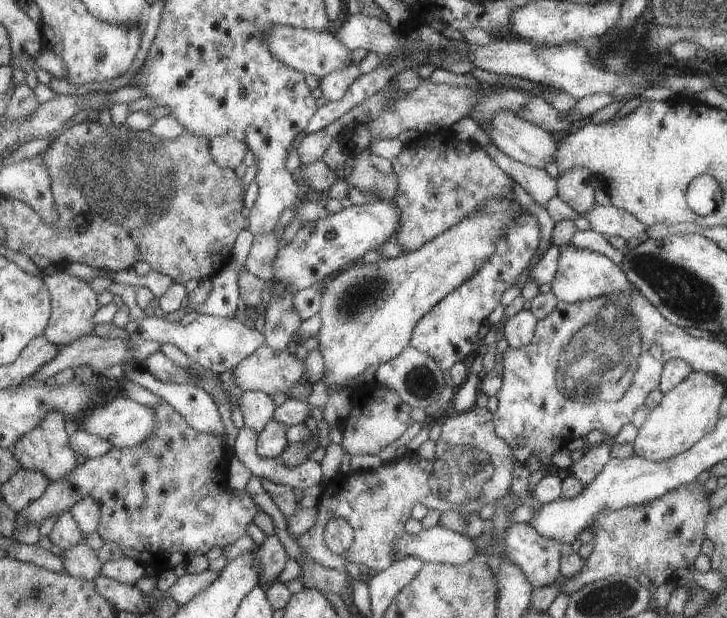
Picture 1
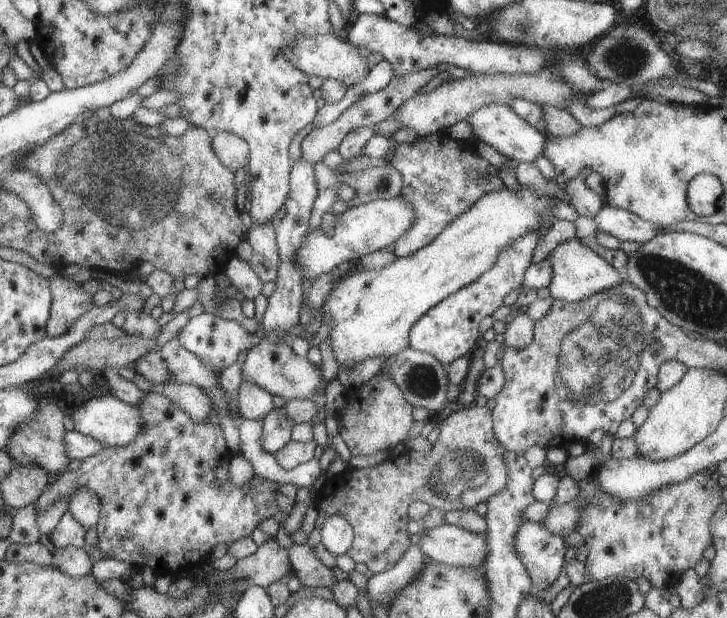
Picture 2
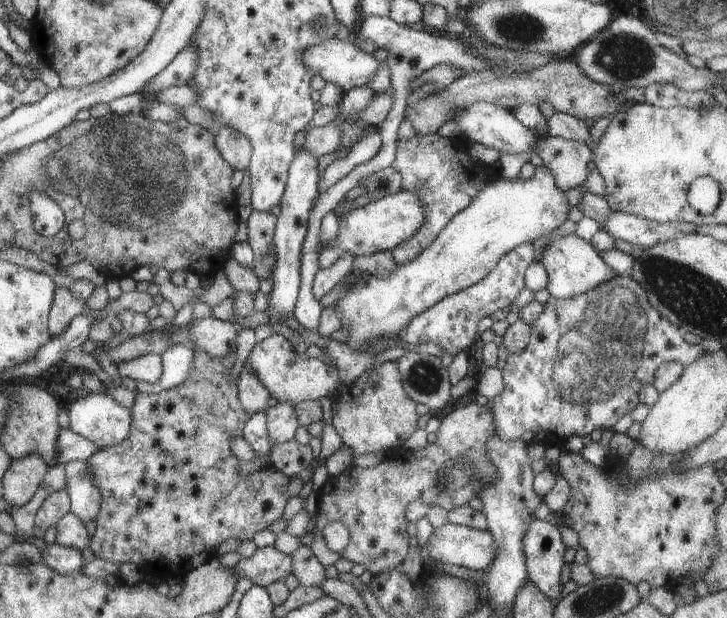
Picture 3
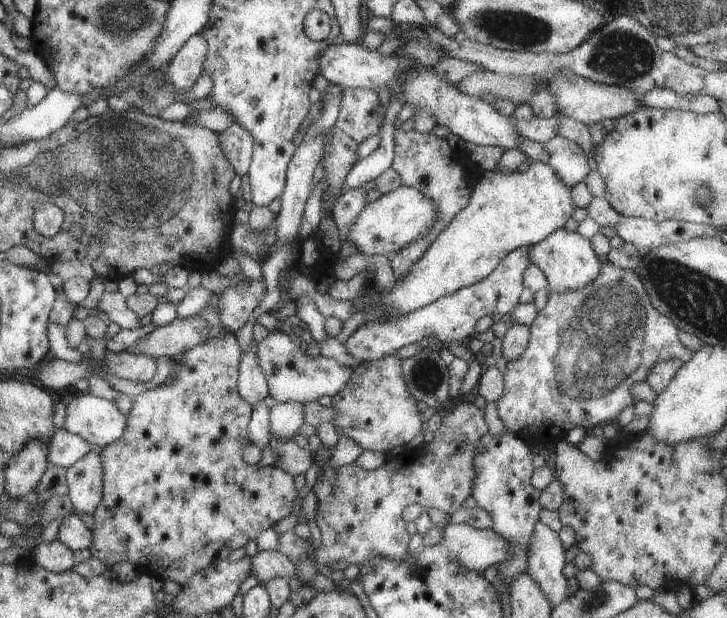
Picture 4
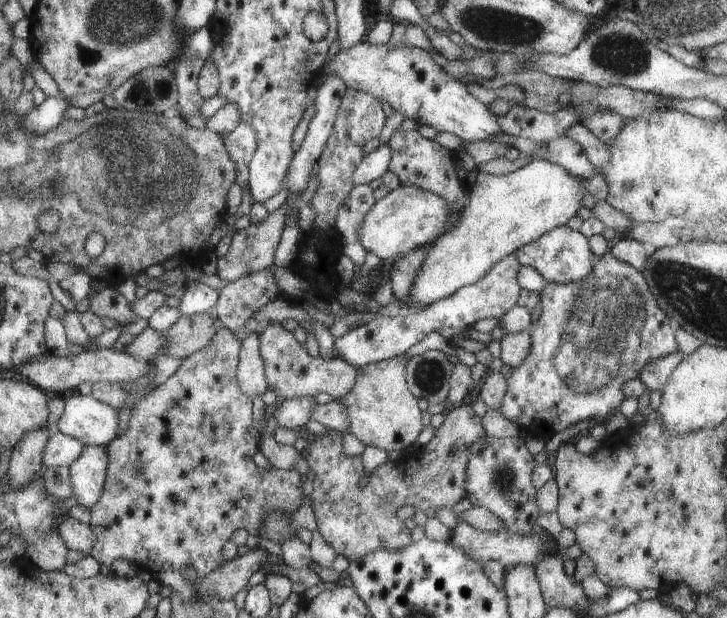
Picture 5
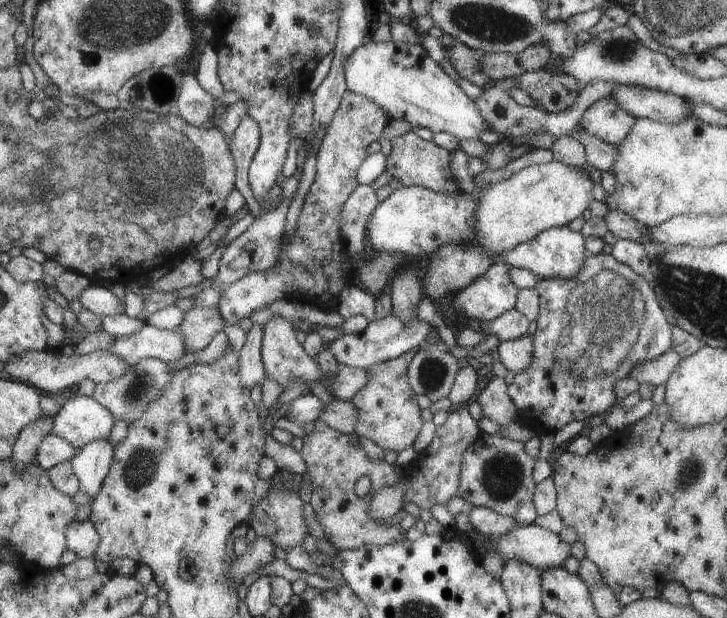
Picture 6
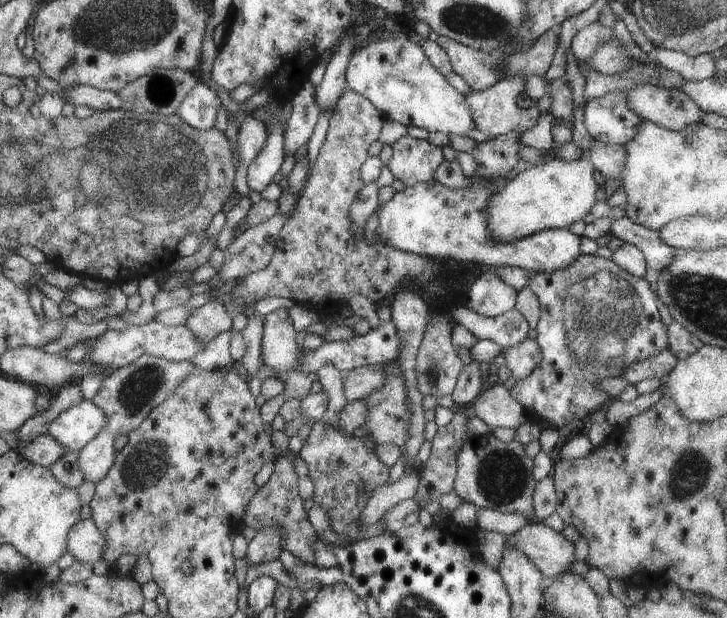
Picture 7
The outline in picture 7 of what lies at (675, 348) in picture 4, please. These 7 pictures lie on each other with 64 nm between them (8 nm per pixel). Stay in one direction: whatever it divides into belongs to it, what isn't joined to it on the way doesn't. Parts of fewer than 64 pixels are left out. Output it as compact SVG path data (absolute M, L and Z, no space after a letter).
M580 254L566 268L553 273L531 273L526 286L538 298L540 306L535 328L540 361L524 379L515 381L509 394L522 406L528 422L539 424L546 420L556 430L568 422L585 423L589 412L597 411L609 397L596 388L599 380L618 377L629 364L650 358L661 348L666 348L667 332L661 324L655 294L649 289L649 284L643 278L623 271L611 260Z

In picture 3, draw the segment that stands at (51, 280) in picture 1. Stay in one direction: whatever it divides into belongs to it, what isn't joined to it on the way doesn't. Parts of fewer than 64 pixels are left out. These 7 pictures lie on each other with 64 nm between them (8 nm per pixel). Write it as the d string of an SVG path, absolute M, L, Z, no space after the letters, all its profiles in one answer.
M57 287L52 310L49 313L49 334L58 335L75 316L81 314L86 307L84 300L74 299L68 292L68 288Z

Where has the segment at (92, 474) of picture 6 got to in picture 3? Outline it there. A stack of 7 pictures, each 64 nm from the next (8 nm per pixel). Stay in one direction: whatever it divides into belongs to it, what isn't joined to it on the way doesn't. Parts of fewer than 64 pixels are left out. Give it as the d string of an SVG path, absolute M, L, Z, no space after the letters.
M71 460L64 464L66 493L70 510L82 523L95 520L101 495L93 483L92 470L86 460Z

